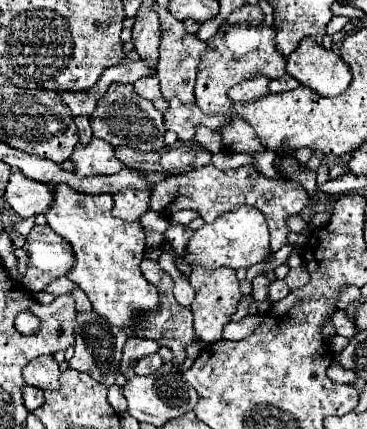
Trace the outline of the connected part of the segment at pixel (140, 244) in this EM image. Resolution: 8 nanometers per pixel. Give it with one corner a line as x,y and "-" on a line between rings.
58,184
54,188
54,204
44,216
50,228
74,248
76,264
66,276
86,292
92,308
112,326
132,330
138,314
158,310
158,290
140,272
146,246
144,230
140,224
114,218
110,210
112,194
72,194
70,198
70,186

